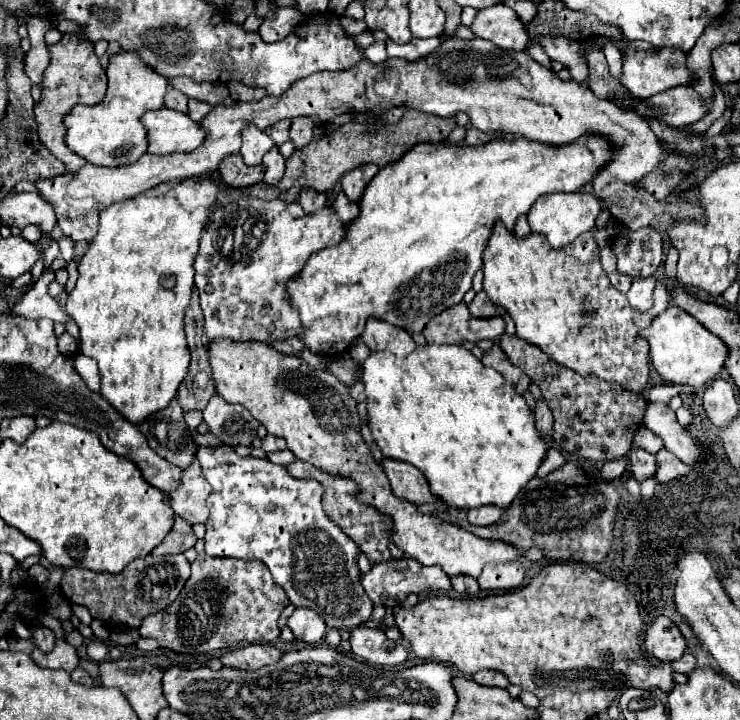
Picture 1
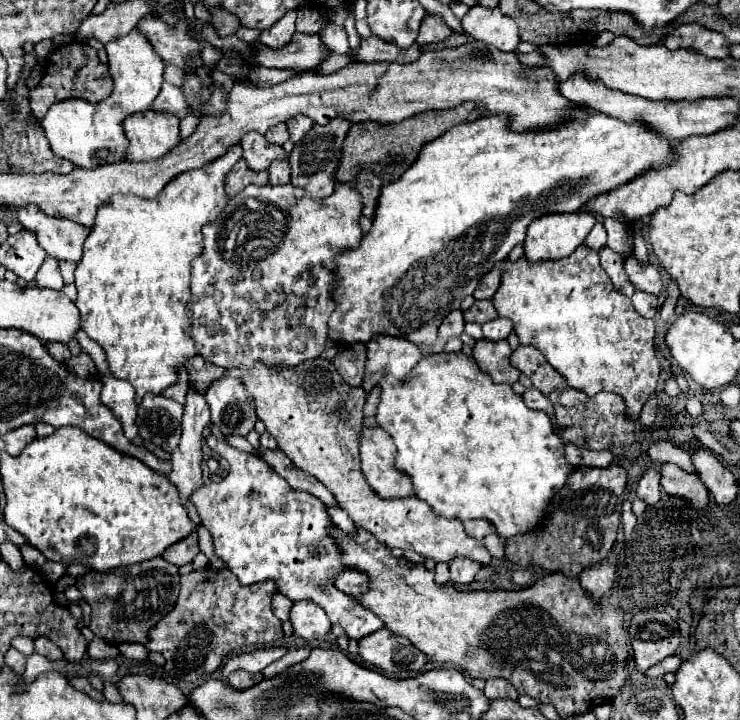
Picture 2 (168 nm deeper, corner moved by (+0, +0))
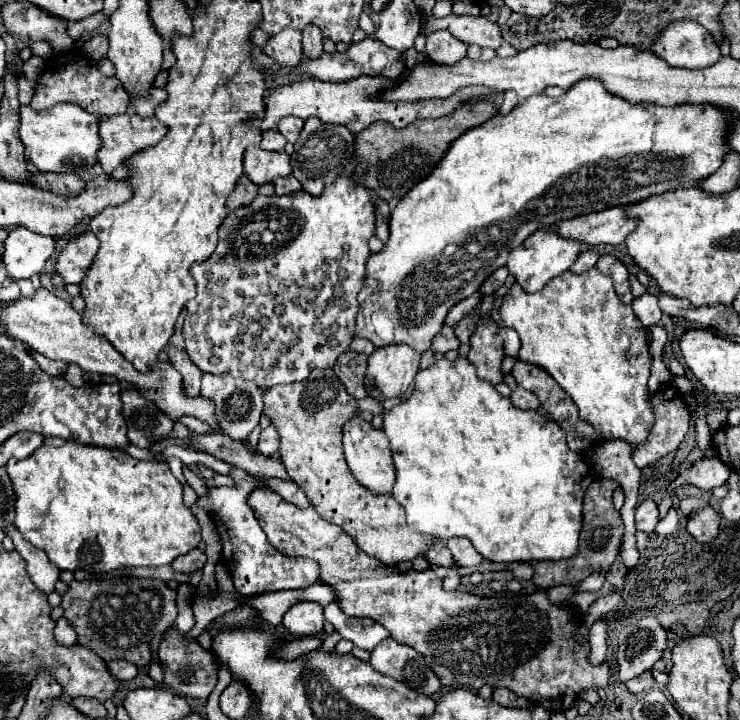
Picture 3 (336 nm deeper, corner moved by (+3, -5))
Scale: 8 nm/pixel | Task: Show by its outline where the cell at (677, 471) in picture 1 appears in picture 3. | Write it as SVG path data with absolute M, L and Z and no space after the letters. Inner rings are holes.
M713 507L699 509L693 519L687 521L687 531L699 541L699 543L713 543L719 535L719 521L721 515Z

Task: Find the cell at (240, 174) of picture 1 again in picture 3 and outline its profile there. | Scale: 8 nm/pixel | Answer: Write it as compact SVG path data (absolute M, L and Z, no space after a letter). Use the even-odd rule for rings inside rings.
M243 175L243 177L239 179L233 195L229 195L227 207L229 207L231 211L235 211L237 207L245 207L245 205L253 203L253 199L255 199L257 195L275 195L275 189L273 189L271 183L269 183L269 185L255 185L255 183L251 183L251 181Z

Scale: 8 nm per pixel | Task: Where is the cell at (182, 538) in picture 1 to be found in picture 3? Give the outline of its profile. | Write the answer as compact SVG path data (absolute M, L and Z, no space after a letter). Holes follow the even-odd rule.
M197 549L197 551L189 551L189 555L181 555L181 559L175 559L171 565L179 573L193 573L197 569L203 569L205 561L207 561L205 553Z

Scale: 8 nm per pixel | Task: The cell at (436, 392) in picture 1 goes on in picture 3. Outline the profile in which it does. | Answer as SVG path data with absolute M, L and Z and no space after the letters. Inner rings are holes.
M439 359L429 369L423 369L415 377L415 385L411 391L411 397L385 411L383 413L383 431L389 437L391 451L393 451L393 463L397 481L393 487L393 497L403 505L407 513L407 523L417 531L425 535L433 535L439 541L449 541L451 537L467 537L473 547L481 553L483 559L493 563L537 563L537 561L559 561L559 559L571 559L579 553L579 533L581 533L581 519L583 519L583 495L587 487L593 483L595 475L577 453L577 471L573 473L569 463L569 447L565 441L565 431L549 421L545 413L541 411L521 411L513 407L509 397L503 397L495 391L495 387L489 381L483 381L475 375L475 367L467 359Z

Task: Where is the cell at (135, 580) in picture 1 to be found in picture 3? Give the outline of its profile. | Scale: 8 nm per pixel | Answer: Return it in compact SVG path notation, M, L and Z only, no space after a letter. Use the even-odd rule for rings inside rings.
M105 577L105 579L93 579L93 581L71 581L69 591L61 597L63 617L73 625L77 633L77 643L83 647L89 647L93 653L97 653L105 663L109 661L129 661L137 667L147 667L151 663L151 639L155 635L163 635L177 617L177 605L175 605L177 593L169 589L163 581L157 579L139 579L139 577Z

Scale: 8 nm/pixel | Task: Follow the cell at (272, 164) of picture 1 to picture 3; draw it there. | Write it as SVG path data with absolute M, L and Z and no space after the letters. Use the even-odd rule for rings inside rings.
M289 175L289 177L281 177L281 179L275 179L273 185L275 185L277 195L289 195L289 193L295 193L295 191L301 191L301 189L303 189L301 183L299 183L293 175Z

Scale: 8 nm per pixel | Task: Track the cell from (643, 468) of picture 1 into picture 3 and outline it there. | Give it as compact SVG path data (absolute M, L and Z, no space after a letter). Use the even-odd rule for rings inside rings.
M645 499L641 505L637 505L637 511L635 511L637 531L653 533L657 521L659 521L659 511L657 511L657 505L653 499Z

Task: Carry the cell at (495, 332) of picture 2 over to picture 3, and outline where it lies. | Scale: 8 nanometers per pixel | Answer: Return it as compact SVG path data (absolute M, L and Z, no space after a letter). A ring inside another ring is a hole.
M503 327L499 329L499 337L503 339L503 345L505 345L505 355L511 355L517 359L517 353L519 353L519 347L521 347L521 341L519 341L519 335L515 329L509 329L509 327Z

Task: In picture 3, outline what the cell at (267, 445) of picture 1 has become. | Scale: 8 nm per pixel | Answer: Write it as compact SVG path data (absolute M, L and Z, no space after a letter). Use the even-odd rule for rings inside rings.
M269 425L267 429L261 431L261 439L259 439L257 449L261 453L269 455L269 457L277 455L277 451L279 451L279 433L277 433L277 429L273 425Z

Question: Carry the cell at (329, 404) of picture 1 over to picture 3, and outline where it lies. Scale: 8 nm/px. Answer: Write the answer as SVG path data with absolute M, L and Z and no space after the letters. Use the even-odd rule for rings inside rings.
M315 371L313 381L301 381L293 385L277 385L267 389L265 393L265 415L271 417L273 425L277 427L281 435L281 461L291 477L307 495L309 503L315 507L315 511L327 519L329 523L339 525L367 555L373 555L381 563L399 563L399 561L411 561L417 555L425 555L427 547L435 541L429 539L429 535L417 535L417 531L409 529L405 523L405 513L399 507L399 503L391 495L381 495L365 489L357 483L357 479L351 475L347 461L343 457L343 443L341 443L341 427L357 413L357 401L345 391L345 385L333 371Z

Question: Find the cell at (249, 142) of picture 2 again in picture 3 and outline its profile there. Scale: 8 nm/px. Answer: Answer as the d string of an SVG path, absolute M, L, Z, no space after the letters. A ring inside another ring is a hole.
M247 147L243 167L245 175L255 185L265 185L277 177L291 175L291 163L287 153L271 153L261 147Z

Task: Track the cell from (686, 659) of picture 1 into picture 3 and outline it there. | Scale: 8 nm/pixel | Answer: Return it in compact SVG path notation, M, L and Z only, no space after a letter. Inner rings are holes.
M651 671L643 673L643 675L641 675L641 677L637 677L637 679L629 679L625 685L627 685L627 689L629 689L631 693L643 693L643 691L647 691L647 689L653 685Z

